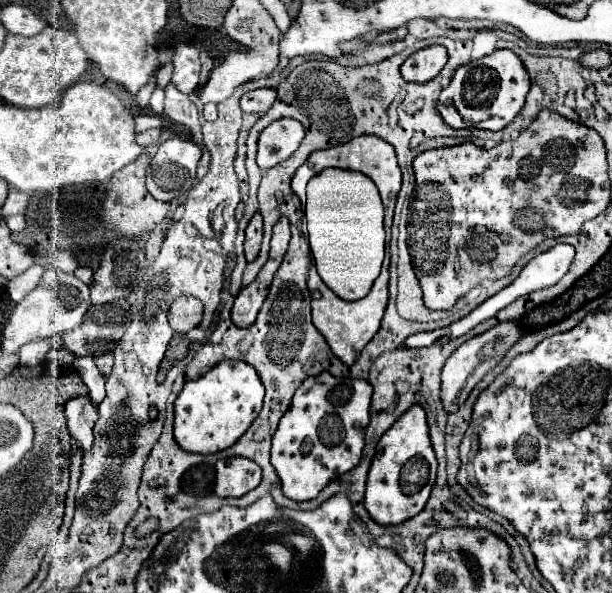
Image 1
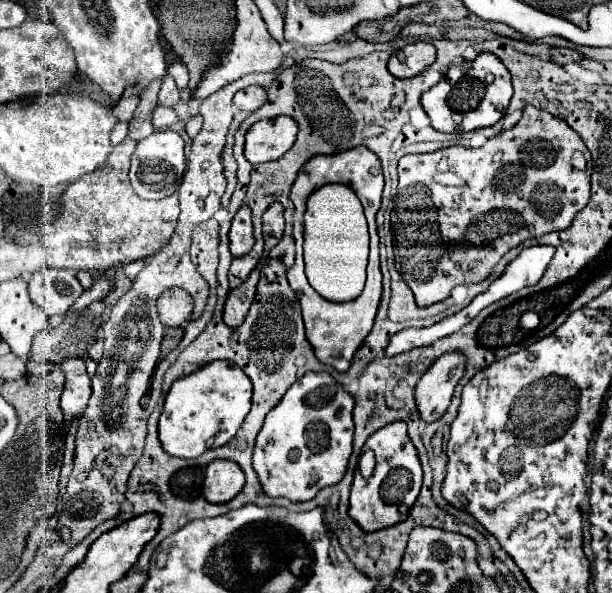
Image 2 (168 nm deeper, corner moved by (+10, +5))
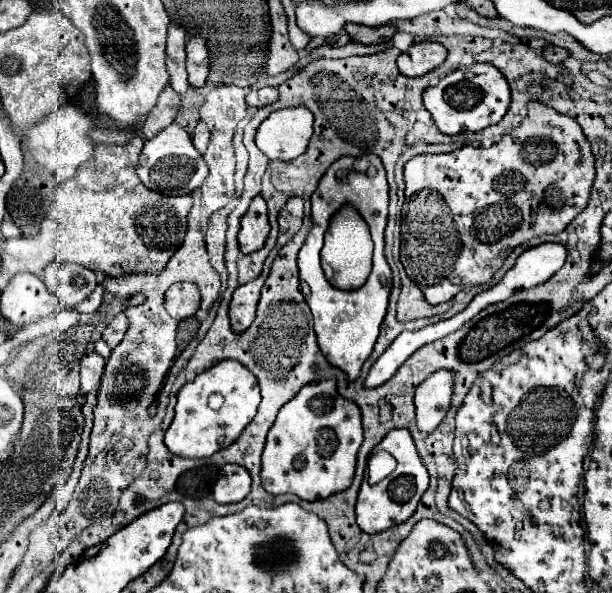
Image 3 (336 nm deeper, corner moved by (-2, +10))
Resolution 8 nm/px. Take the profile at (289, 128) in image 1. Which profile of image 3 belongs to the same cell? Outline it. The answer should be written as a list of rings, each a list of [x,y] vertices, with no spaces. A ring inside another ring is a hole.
[[[304,106],[276,110],[258,128],[256,146],[270,160],[294,160],[312,136],[312,112]]]

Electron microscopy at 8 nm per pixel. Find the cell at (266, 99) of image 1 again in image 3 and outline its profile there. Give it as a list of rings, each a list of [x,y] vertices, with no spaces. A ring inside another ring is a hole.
[[[264,86],[264,88],[254,88],[250,90],[250,94],[246,96],[246,104],[248,106],[266,106],[266,104],[272,104],[278,100],[278,88],[272,88],[272,86]]]

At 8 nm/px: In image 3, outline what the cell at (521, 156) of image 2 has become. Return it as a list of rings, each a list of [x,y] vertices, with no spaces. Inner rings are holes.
[[[530,102],[528,104],[528,114],[526,118],[520,122],[520,126],[516,126],[510,134],[502,136],[502,140],[498,144],[492,144],[490,148],[474,148],[474,146],[462,146],[454,152],[448,154],[418,154],[412,160],[406,162],[404,166],[404,180],[406,180],[406,202],[402,206],[402,216],[432,216],[432,212],[448,212],[452,214],[452,220],[456,222],[456,230],[460,234],[460,252],[458,258],[448,258],[442,266],[432,266],[432,236],[450,236],[450,216],[432,216],[432,220],[402,220],[402,248],[400,248],[400,260],[404,264],[406,274],[416,282],[416,286],[422,290],[424,298],[430,304],[440,304],[440,302],[448,302],[452,300],[462,288],[472,286],[472,284],[486,284],[490,282],[490,278],[498,272],[498,268],[504,264],[506,256],[518,246],[528,242],[532,236],[544,236],[544,234],[558,234],[562,232],[588,204],[590,200],[590,190],[594,184],[594,156],[592,156],[592,146],[588,144],[588,138],[584,136],[582,128],[578,126],[578,122],[574,118],[568,118],[556,110],[552,110],[550,106],[544,106],[540,102]]]

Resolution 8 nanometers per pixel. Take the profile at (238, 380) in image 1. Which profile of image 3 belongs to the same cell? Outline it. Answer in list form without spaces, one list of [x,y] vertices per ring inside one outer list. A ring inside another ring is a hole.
[[[222,360],[180,388],[176,414],[170,428],[166,430],[164,444],[176,456],[208,458],[220,448],[230,446],[242,434],[242,430],[256,416],[258,404],[260,404],[260,386],[256,376],[238,360]],[[214,392],[224,396],[224,404],[218,410],[212,410],[208,406],[208,398]]]

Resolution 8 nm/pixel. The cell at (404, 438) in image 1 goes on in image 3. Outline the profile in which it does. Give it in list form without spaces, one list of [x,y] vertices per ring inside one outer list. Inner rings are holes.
[[[406,428],[390,430],[384,436],[384,440],[380,444],[376,444],[374,450],[388,450],[396,458],[398,466],[392,474],[388,474],[378,484],[368,484],[368,480],[362,482],[358,502],[356,502],[356,522],[368,534],[378,534],[396,524],[406,522],[414,514],[414,510],[416,510],[422,494],[428,490],[428,482],[430,482],[430,474],[428,474],[426,466],[422,464],[418,452],[416,452],[416,444]]]

